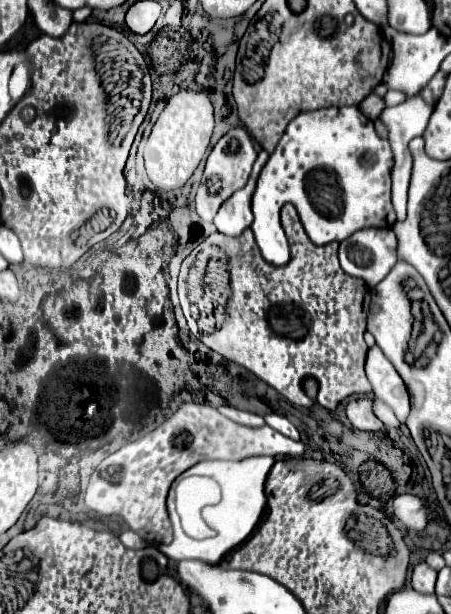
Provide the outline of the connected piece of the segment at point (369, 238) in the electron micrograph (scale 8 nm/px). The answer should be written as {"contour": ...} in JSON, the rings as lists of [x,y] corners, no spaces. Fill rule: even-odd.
{"contour":[[[364,228],[340,242],[340,266],[346,274],[378,284],[396,264],[396,234],[392,228]]]}

